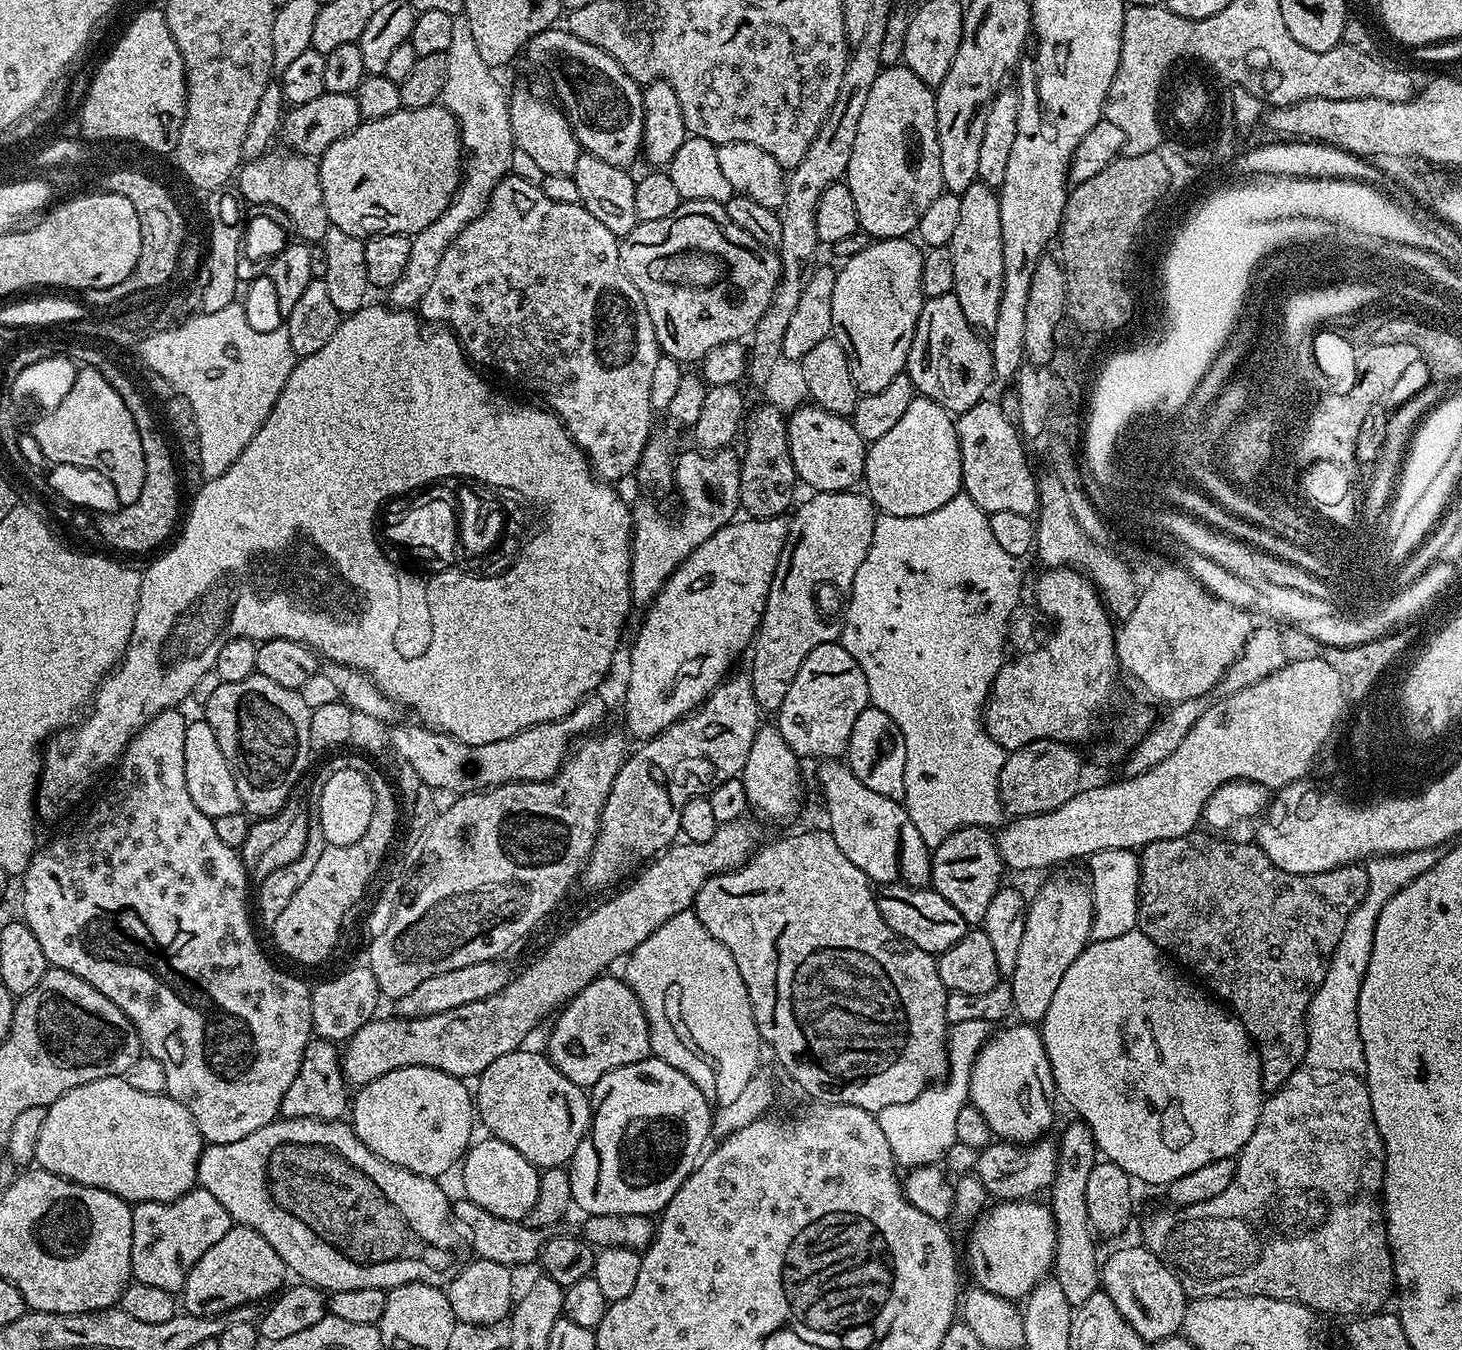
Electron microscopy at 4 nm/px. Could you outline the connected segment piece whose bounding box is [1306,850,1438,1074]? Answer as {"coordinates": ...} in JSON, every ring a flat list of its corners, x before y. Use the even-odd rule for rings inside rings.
{"coordinates":[[1435,851,1398,852,1373,856,1367,861,1368,893,1360,905,1350,914,1346,930,1342,930,1338,946,1328,962,1326,978,1314,994,1308,1007,1306,1027,1308,1029,1307,1063,1313,1069,1321,1068,1324,1074,1360,1074,1364,1071,1364,1047,1358,1030,1358,994,1366,978,1366,966,1370,966,1370,954,1374,946,1374,926,1382,906,1398,890,1402,890,1414,878,1418,878,1430,866,1434,866,1438,856]]}

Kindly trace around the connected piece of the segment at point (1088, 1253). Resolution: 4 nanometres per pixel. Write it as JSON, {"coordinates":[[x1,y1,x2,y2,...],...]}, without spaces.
{"coordinates":[[1079,1118,1073,1121,1065,1126,1058,1139,1058,1166,1046,1203,1056,1223,1054,1278,1058,1286,1062,1286,1062,1294,1066,1294,1066,1302,1078,1309,1088,1301,1090,1294,1101,1291,1102,1260,1096,1257,1097,1241,1086,1214,1086,1181,1090,1179,1090,1170,1098,1163,1098,1149,1088,1125]]}

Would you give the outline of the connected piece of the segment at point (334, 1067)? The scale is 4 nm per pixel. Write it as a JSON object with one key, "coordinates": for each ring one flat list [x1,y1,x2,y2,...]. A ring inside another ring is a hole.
{"coordinates":[[309,1040,302,1054,302,1062,298,1066,298,1074,294,1074,294,1082,290,1082,290,1090,286,1090,282,1098,280,1116,286,1120,338,1120,349,1111,349,1108,350,1088,344,1078,341,1049,331,1040]]}

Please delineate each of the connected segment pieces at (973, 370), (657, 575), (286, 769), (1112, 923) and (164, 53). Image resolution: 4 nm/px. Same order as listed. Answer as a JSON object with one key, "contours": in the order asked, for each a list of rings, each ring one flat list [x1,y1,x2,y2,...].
{"contours":[[[955,292,925,299,906,369,917,393,953,414,970,410,970,406,985,399,989,395,988,387,994,384,992,349,989,341,980,336,983,335,962,314]],[[695,450,696,452,684,452,674,460,674,488,680,491,680,500,684,503,684,516,677,520,667,520,650,501,644,500,637,508,631,509,632,514,632,573,630,574,630,586,632,587,632,603,636,606,647,606,662,590,668,576,674,574,674,570,684,561,689,554,710,534,722,530,722,526,732,523,737,519,740,507,740,462,741,457,732,453,732,450]],[[253,674,242,682,220,684,202,705,202,716,214,730,226,762,230,762,243,811,252,818,275,814,301,783,300,775,314,755,310,742,312,709,302,702,299,691]],[[1131,848,1122,850,1098,850,1093,856,1087,857,1087,883,1092,890,1092,940,1119,938,1122,934,1133,931,1137,927,1138,898,1140,897,1140,858]],[[151,6,136,24,132,31,124,37,123,44,111,59,103,66,97,76,95,88,89,97,84,114,84,126,92,136,130,136,150,145,153,154,160,152,175,153,178,134,182,130,182,122,186,114,186,98,188,83,184,77,182,54,178,54,178,46,170,34,170,26,166,26,166,18,159,7]]]}

